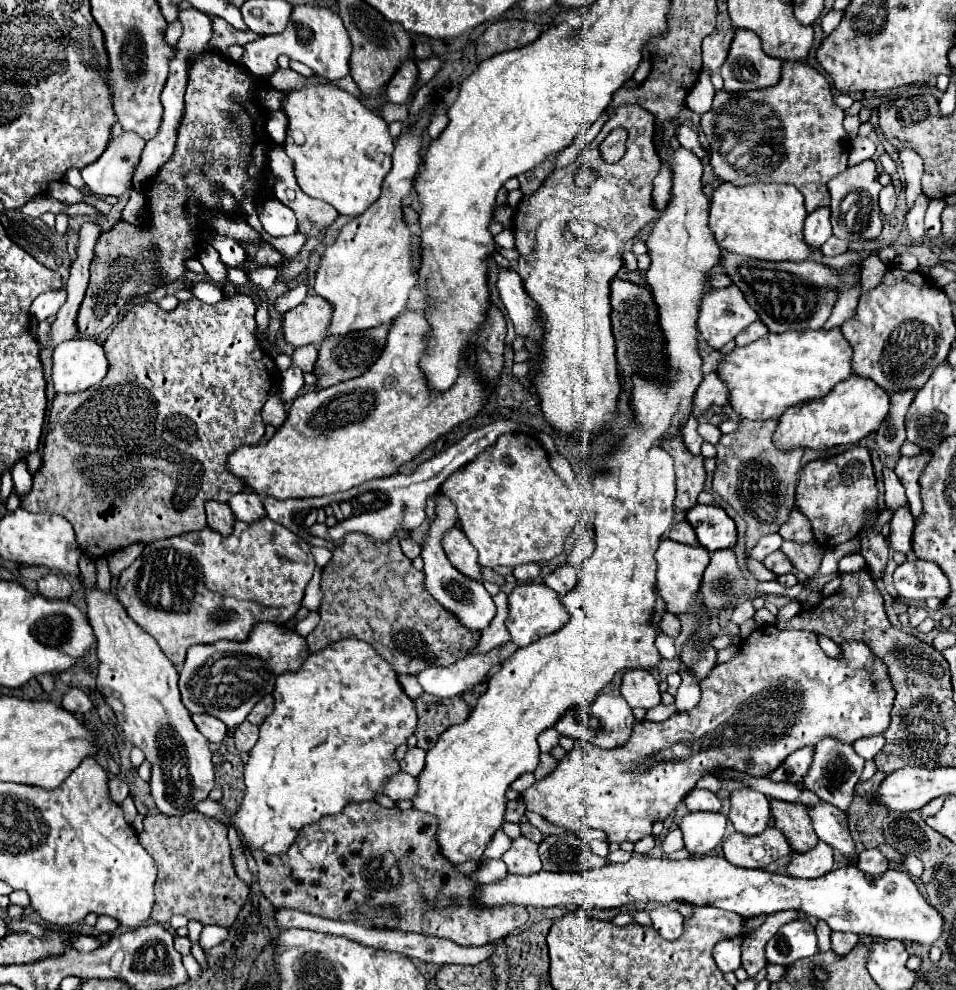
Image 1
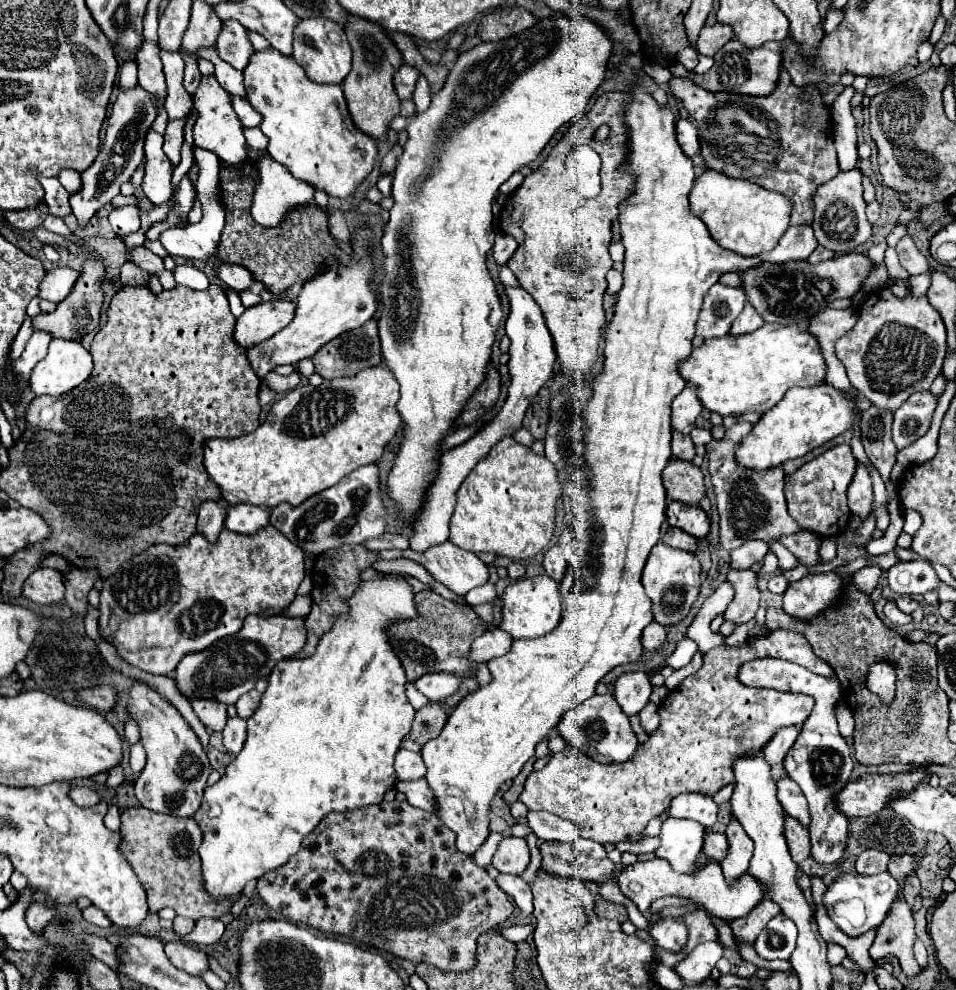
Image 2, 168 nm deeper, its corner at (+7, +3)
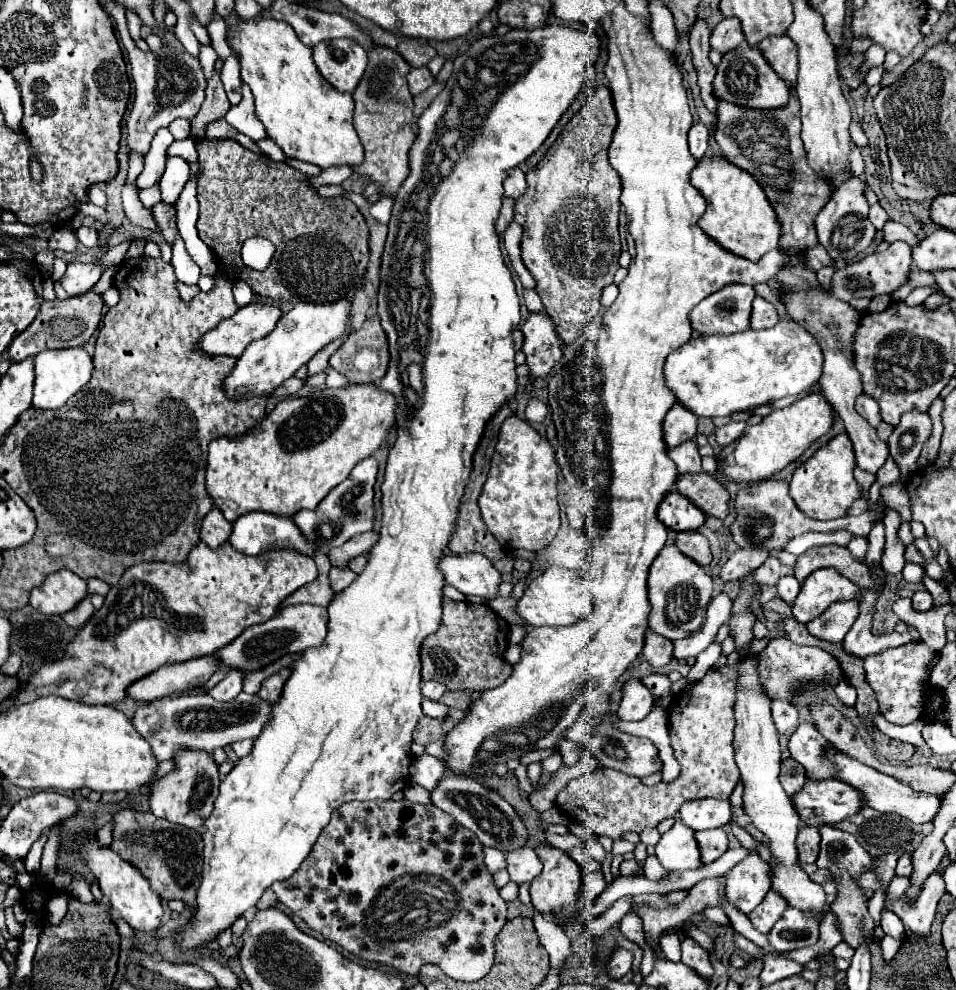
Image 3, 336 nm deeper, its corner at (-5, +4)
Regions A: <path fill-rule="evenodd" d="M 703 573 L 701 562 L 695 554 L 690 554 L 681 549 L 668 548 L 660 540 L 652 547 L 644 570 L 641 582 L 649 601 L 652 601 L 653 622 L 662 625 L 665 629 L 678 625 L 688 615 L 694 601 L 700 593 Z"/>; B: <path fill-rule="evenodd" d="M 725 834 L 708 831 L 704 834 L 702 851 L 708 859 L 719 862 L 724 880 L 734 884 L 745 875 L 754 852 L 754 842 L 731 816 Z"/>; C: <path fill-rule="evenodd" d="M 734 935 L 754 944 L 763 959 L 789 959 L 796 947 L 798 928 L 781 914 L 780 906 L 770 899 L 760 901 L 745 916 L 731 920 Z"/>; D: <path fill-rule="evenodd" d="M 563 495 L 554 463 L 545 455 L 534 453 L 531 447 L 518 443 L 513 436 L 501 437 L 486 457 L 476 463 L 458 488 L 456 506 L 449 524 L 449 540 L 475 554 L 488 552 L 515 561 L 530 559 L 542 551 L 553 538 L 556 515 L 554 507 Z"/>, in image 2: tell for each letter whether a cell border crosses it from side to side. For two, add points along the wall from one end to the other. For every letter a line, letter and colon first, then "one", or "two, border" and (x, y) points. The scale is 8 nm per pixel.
A: one
B: two, border (725, 834), (727, 848), (719, 862)
C: two, border (780, 914), (776, 914), (759, 931), (754, 943)
D: one

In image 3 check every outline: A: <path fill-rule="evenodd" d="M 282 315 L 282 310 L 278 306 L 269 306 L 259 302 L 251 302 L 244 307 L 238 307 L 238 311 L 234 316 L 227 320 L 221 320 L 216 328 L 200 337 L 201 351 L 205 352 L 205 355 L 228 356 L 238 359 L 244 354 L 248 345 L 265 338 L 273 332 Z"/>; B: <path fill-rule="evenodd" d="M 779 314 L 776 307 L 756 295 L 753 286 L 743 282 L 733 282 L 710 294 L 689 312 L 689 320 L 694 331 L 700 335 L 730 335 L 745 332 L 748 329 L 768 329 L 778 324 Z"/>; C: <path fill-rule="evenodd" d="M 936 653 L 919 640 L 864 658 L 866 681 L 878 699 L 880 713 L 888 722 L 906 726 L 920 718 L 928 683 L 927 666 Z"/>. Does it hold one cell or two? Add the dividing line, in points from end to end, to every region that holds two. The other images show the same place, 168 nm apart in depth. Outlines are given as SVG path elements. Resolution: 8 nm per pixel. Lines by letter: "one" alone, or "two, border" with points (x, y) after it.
A: one
B: two, border (756, 295), (751, 304), (750, 328)
C: one

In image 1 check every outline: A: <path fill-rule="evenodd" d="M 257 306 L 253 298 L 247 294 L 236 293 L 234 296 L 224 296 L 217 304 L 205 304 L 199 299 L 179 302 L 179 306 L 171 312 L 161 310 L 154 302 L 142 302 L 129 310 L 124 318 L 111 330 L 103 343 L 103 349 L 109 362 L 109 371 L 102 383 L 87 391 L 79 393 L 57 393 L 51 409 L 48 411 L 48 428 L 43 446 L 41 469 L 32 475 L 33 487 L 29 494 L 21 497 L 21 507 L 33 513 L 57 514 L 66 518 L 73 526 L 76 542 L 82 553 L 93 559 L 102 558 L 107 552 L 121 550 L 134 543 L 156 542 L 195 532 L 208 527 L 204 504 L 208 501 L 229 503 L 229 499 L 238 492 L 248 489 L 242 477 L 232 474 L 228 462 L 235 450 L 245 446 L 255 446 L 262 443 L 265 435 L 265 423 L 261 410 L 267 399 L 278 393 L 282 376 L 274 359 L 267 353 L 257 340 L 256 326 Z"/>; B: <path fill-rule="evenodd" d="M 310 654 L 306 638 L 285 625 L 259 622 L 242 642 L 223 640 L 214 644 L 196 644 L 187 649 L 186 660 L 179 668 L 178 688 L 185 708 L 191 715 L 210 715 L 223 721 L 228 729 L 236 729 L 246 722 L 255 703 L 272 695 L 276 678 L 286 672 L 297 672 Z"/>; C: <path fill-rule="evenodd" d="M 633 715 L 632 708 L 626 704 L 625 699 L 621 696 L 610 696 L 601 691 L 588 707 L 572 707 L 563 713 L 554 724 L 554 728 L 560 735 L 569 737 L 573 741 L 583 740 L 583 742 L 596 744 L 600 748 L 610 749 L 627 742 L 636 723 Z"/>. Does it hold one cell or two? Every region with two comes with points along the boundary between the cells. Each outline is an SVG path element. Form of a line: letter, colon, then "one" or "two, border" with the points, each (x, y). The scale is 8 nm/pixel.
A: one
B: one
C: one

